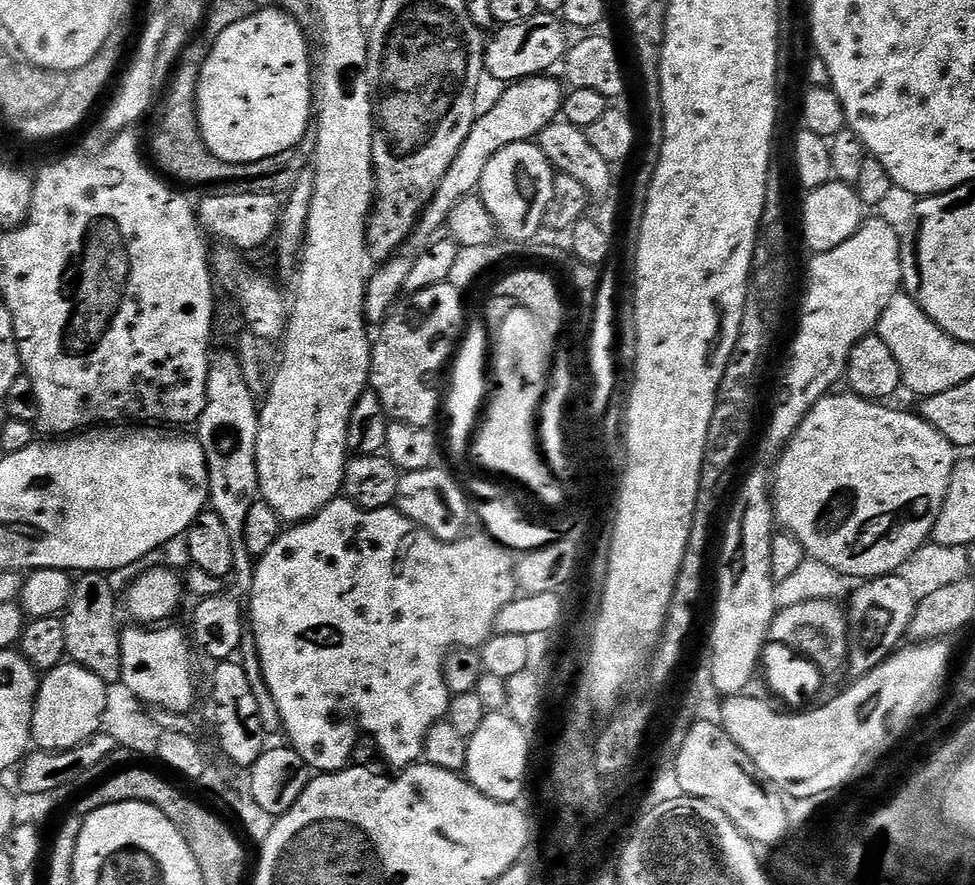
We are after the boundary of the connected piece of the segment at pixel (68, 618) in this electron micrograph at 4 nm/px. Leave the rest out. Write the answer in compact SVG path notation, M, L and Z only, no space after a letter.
M98 572L83 573L73 583L68 611L63 613L62 619L66 626L67 659L90 670L90 674L98 674L98 678L102 678L105 684L116 686L120 684L122 670L122 608L116 605L116 592L108 580L111 579L107 575Z

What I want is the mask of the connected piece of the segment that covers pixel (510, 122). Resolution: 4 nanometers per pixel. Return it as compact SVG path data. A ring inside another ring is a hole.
M543 74L509 83L503 89L505 92L497 98L496 105L485 116L484 113L477 115L466 142L462 142L462 150L458 150L458 158L454 158L450 170L446 170L446 178L438 182L438 190L432 195L426 210L416 223L416 231L408 238L407 247L413 248L413 253L423 252L433 243L434 238L445 231L454 206L458 206L462 198L473 195L479 189L482 170L486 170L486 162L490 162L490 158L494 158L498 150L506 150L506 146L511 144L535 141L540 132L546 130L546 126L561 115L566 94L561 81L557 80Z

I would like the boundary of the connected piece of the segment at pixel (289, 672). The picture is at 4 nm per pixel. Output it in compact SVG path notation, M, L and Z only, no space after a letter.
M337 498L316 516L281 531L278 542L274 542L274 546L270 546L270 550L266 550L266 554L255 561L254 586L250 593L252 605L246 608L250 629L257 636L266 686L270 688L270 694L274 696L274 702L281 712L283 735L288 735L287 743L307 762L309 768L320 774L341 771L351 761L348 759L363 732L372 736L381 754L396 770L403 770L423 757L424 743L430 730L448 714L450 693L444 681L444 673L450 657L461 648L476 650L484 645L488 637L493 635L498 610L502 610L502 606L515 600L518 595L513 553L504 545L496 543L491 536L479 535L465 534L458 540L439 540L406 518L399 507L360 508L347 498Z

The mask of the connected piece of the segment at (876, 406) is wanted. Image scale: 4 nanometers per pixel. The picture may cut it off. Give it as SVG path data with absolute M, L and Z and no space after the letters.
M829 394L823 396L812 407L810 414L806 414L802 426L798 426L798 430L790 438L790 442L786 445L784 451L779 453L777 460L780 461L776 464L776 476L774 472L770 480L770 495L774 509L774 520L783 531L789 532L791 536L798 538L798 542L802 542L805 553L811 559L818 562L826 562L826 566L834 566L834 570L838 570L842 574L857 578L891 576L899 573L900 567L920 547L929 543L932 531L934 530L934 522L944 505L946 490L950 486L950 474L956 465L958 452L945 436L938 434L938 430L934 430L934 426L926 423L915 411L899 412L896 408L888 408L892 406L889 406L887 403L863 400L855 394L847 394L848 396L836 395Z

